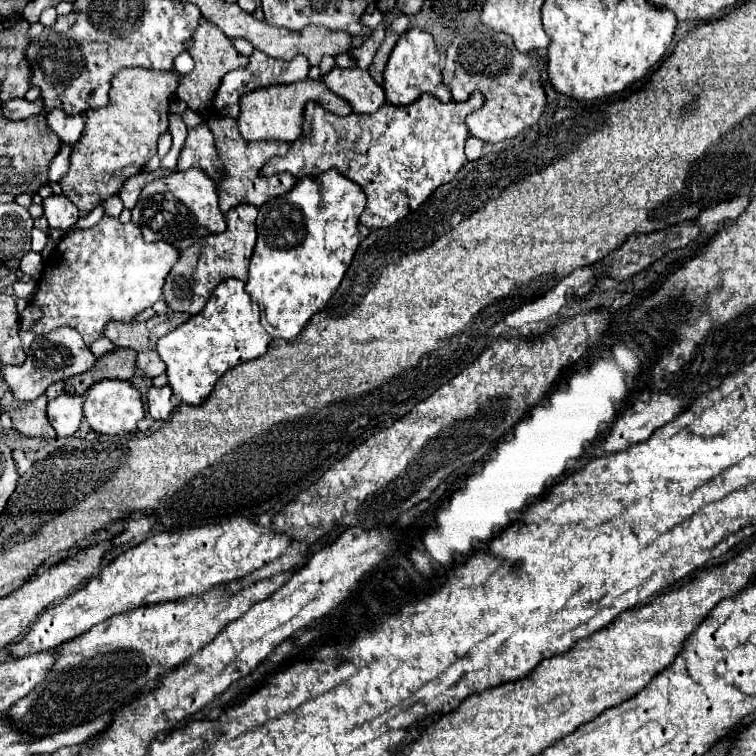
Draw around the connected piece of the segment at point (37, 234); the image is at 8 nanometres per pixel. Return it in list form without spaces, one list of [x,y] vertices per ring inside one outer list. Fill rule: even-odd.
[[[33,228],[33,242],[31,242],[31,250],[33,252],[41,252],[47,246],[47,234],[39,228]]]

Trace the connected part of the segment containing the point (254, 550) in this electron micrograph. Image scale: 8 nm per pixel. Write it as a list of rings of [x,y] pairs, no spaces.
[[[233,518],[219,524],[207,524],[187,532],[163,532],[129,548],[93,576],[81,590],[65,600],[49,606],[31,630],[9,648],[11,658],[23,658],[35,652],[45,652],[89,632],[95,624],[141,606],[181,600],[193,594],[243,578],[265,564],[277,560],[287,550],[287,536],[279,536],[265,526],[245,518]]]

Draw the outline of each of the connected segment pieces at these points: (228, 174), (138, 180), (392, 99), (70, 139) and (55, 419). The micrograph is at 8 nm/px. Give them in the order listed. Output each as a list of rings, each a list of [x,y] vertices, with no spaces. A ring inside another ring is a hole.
[[[229,116],[209,118],[207,126],[211,128],[211,132],[215,136],[219,160],[225,164],[225,178],[223,178],[219,192],[217,192],[221,212],[229,212],[233,206],[239,206],[239,204],[261,206],[271,198],[283,196],[287,190],[291,190],[295,186],[297,178],[291,176],[291,174],[273,174],[273,176],[261,176],[259,174],[259,170],[263,168],[263,164],[269,158],[277,156],[279,152],[289,150],[287,142],[247,142],[247,140],[241,138],[241,134],[237,130],[237,120],[229,118]]]
[[[159,168],[159,170],[155,170],[155,172],[147,172],[147,170],[143,170],[143,172],[131,176],[131,180],[127,180],[127,184],[123,186],[123,190],[119,192],[119,198],[123,200],[123,206],[131,210],[131,208],[137,204],[137,198],[139,198],[139,194],[141,194],[143,186],[149,184],[149,182],[153,182],[153,180],[159,178],[159,176],[167,176],[169,172],[173,172],[173,170]]]
[[[411,28],[411,30],[403,32],[403,36],[397,40],[383,76],[385,76],[383,88],[385,88],[389,104],[395,104],[395,106],[413,104],[417,100],[417,96],[423,94],[423,92],[431,92],[441,102],[451,100],[451,92],[443,84],[441,66],[439,66],[439,52],[437,52],[435,40],[433,40],[431,34],[421,32],[417,28]]]
[[[55,108],[55,112],[49,112],[49,114],[47,114],[47,126],[49,126],[55,134],[59,134],[59,138],[61,138],[65,144],[73,146],[73,144],[81,138],[81,132],[83,132],[83,128],[85,128],[85,120],[83,120],[83,116],[79,116],[79,114],[69,116],[69,114],[65,114],[63,110]]]
[[[61,394],[49,400],[47,414],[57,436],[73,436],[79,430],[83,420],[83,402],[85,402],[83,396],[71,394]]]

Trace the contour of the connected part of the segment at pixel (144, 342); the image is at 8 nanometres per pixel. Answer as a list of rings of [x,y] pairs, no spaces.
[[[163,312],[155,314],[147,322],[109,322],[103,334],[117,346],[117,348],[133,348],[137,352],[137,368],[155,378],[165,372],[165,362],[157,354],[157,340],[177,328],[179,324],[187,322],[191,314],[187,312]]]

